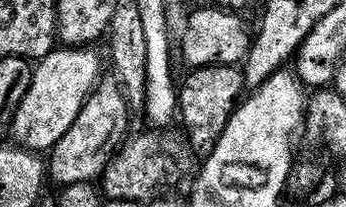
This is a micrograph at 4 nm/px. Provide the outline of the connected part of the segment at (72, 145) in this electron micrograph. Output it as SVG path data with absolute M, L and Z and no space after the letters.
M103 80L86 100L80 117L73 123L72 129L55 145L48 157L48 175L51 182L67 187L80 182L93 182L106 169L107 153L105 145L116 135L125 131L128 125L129 100L123 88L115 81Z

